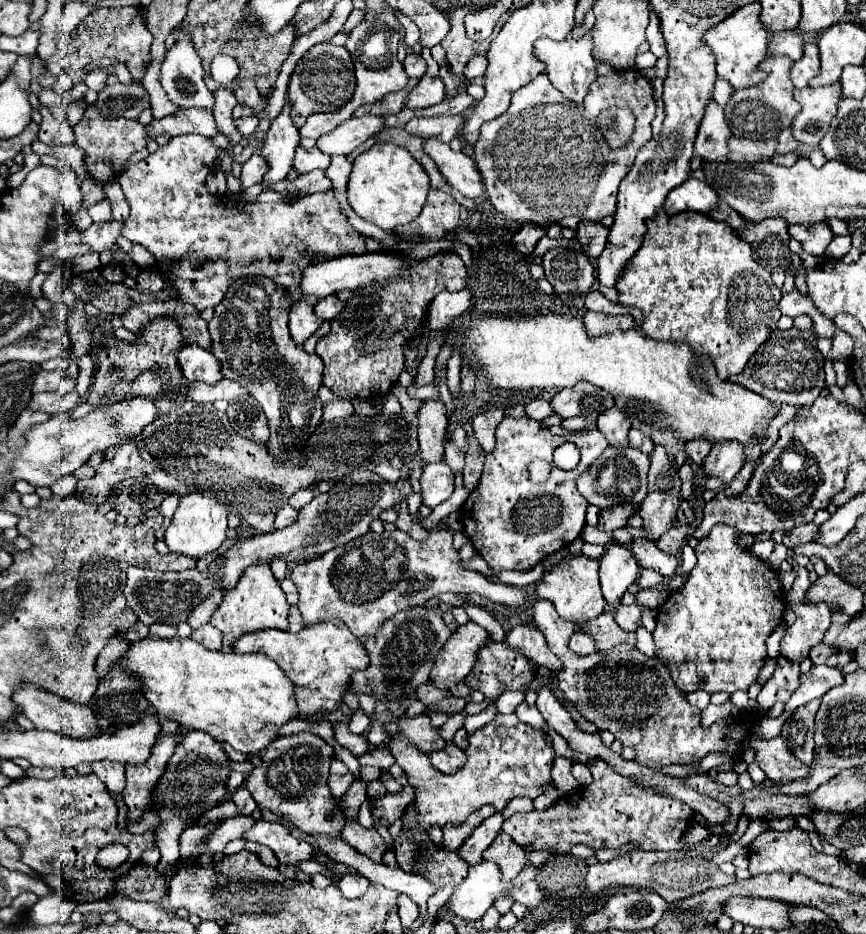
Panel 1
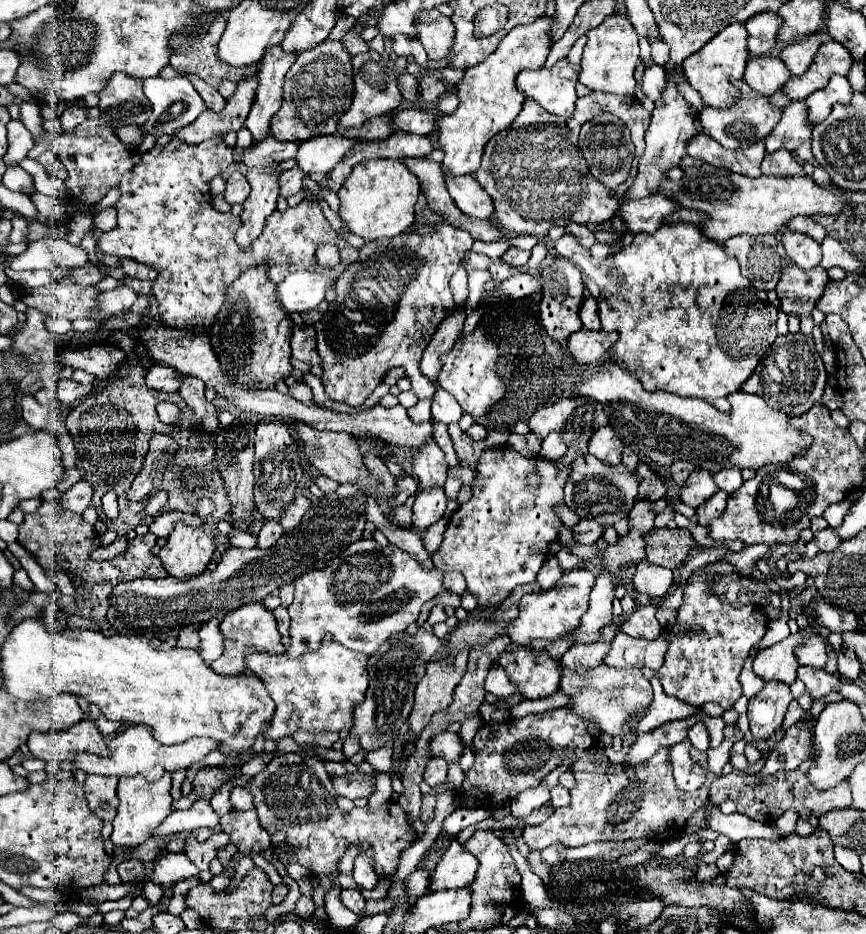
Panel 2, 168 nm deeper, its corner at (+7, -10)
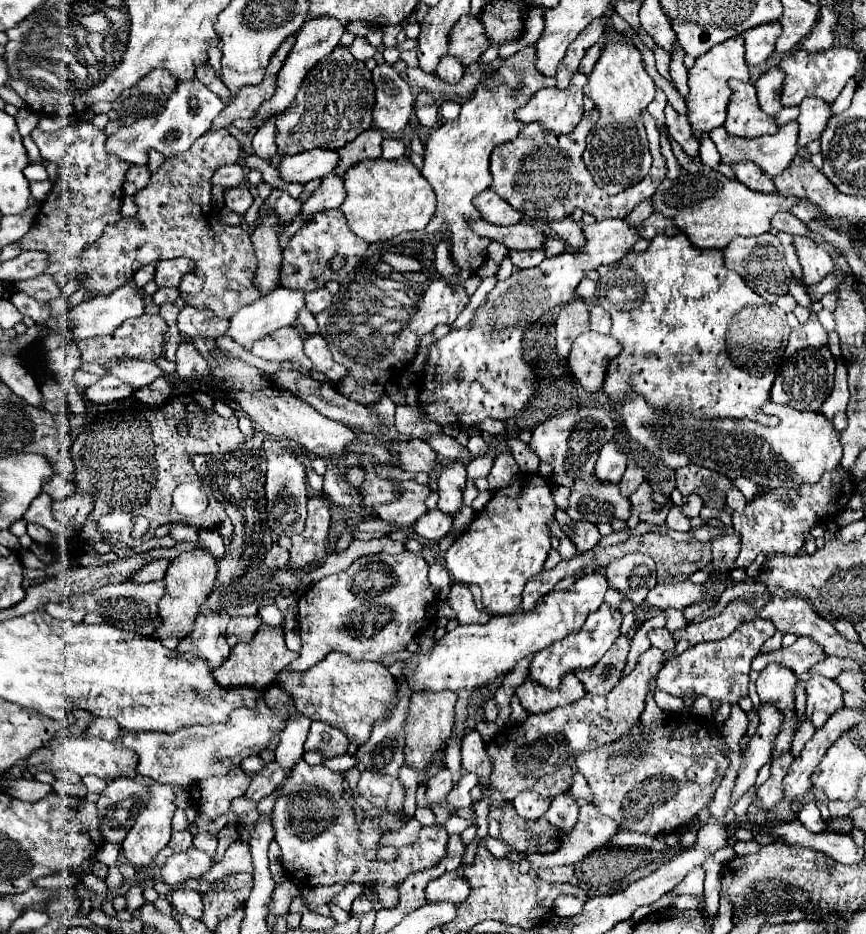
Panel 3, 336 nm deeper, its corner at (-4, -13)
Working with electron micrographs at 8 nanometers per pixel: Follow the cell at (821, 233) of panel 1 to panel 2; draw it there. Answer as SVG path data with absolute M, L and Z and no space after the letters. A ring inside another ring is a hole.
M783 231L781 243L785 247L785 253L789 259L795 261L797 267L801 269L813 269L821 261L821 245L813 241L809 235L799 233L799 231Z

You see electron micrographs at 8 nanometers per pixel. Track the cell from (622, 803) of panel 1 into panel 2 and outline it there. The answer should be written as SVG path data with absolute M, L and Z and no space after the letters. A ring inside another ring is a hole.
M669 749L657 751L649 761L629 767L623 775L599 775L599 773L575 773L577 787L571 791L569 807L559 807L555 813L535 827L523 829L523 841L529 845L531 851L541 851L549 845L567 845L567 847L581 847L595 841L629 841L629 839L669 839L675 837L677 827L685 827L687 819L707 803L707 787L715 775L709 775L705 785L695 793L683 793L677 789L671 763L667 759Z

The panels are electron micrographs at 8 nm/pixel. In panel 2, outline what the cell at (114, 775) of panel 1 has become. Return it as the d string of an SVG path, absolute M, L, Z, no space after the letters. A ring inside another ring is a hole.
M87 775L85 781L85 797L89 801L89 809L101 817L103 821L113 819L117 813L117 781L115 777L101 777L101 775Z

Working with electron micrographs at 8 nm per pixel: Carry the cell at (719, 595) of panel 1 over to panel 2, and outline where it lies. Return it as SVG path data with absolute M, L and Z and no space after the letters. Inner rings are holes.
M705 569L695 571L683 593L683 605L677 609L677 621L669 625L669 649L665 653L663 667L657 671L663 691L681 699L693 707L703 707L713 701L723 709L731 709L741 697L739 673L747 661L755 643L759 643L767 631L767 613L761 605L731 607L713 593L715 573Z

